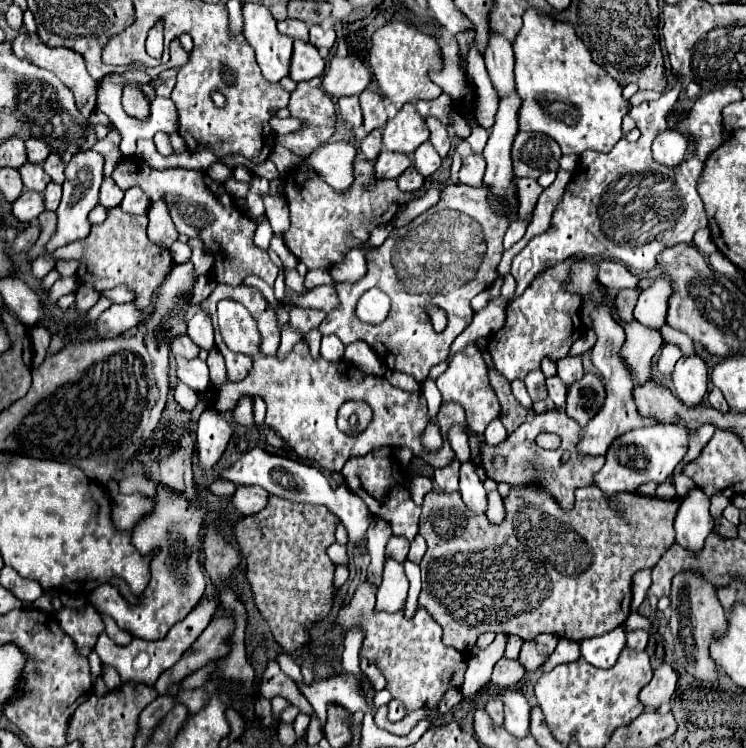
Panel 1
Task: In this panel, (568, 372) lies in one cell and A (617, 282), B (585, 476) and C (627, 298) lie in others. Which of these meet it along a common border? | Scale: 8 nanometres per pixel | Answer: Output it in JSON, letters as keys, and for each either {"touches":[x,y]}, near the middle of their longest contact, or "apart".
{"A":"apart","B":"apart","C":"apart"}

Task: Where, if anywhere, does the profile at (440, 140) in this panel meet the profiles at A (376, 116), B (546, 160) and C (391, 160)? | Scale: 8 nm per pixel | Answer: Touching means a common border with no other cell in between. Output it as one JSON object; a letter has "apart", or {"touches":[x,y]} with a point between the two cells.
{"A":"apart","B":"apart","C":"apart"}

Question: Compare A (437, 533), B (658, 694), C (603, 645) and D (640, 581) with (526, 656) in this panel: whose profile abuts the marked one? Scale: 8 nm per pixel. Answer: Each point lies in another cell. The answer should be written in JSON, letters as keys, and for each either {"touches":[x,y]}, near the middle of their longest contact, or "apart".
{"A":{"touches":[542,633]},"B":"apart","C":"apart","D":"apart"}

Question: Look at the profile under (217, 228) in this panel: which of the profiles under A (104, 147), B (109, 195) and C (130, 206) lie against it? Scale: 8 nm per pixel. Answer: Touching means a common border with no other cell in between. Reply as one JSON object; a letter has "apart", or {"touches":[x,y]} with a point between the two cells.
{"A":{"touches":[115,166]},"B":{"touches":[117,184]},"C":{"touches":[142,190]}}

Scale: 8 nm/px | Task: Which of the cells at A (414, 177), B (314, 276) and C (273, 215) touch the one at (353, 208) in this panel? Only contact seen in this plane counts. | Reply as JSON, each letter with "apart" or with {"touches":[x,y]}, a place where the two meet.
{"A":{"touches":[401,189]},"B":{"touches":[318,268]},"C":{"touches":[289,215]}}

